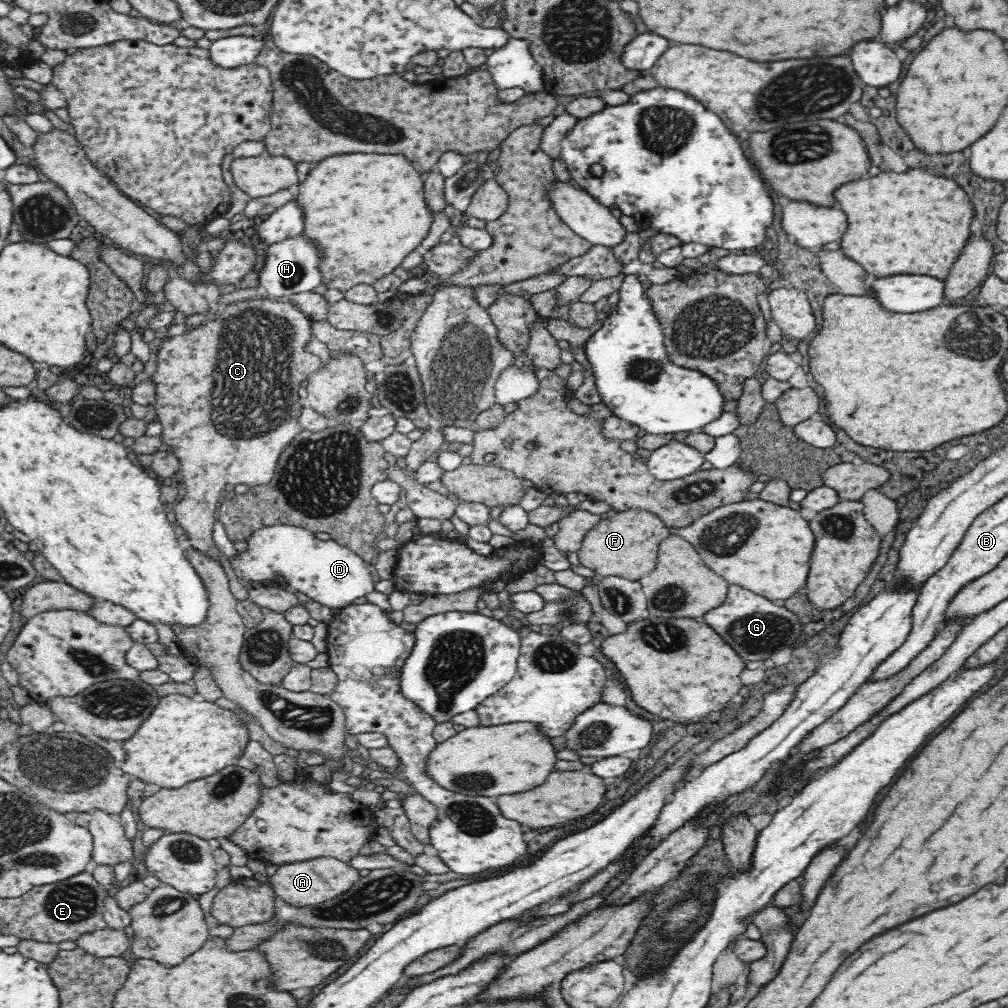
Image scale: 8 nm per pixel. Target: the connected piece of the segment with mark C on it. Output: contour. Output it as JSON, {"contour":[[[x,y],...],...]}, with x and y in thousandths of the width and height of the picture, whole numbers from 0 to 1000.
{"contour":[[[266,296],[244,297],[242,300],[232,300],[224,304],[223,309],[219,313],[211,313],[211,316],[204,316],[204,321],[192,327],[184,329],[175,334],[169,334],[161,337],[158,347],[158,355],[155,369],[152,372],[151,378],[155,382],[155,399],[152,400],[153,406],[156,410],[156,418],[161,422],[160,437],[161,440],[167,442],[167,448],[173,450],[178,457],[179,477],[183,478],[185,491],[172,500],[172,508],[175,513],[175,520],[180,521],[185,527],[185,531],[188,534],[189,544],[203,548],[206,552],[212,555],[218,552],[218,546],[213,542],[210,534],[212,522],[212,510],[216,505],[214,498],[218,494],[218,487],[223,484],[225,480],[235,482],[242,480],[248,483],[258,483],[266,480],[271,476],[272,470],[275,468],[276,458],[280,447],[288,441],[288,438],[300,429],[297,423],[297,413],[304,402],[303,397],[298,395],[296,388],[300,377],[304,377],[311,369],[317,365],[317,354],[312,350],[308,350],[304,346],[305,341],[311,333],[310,326],[311,318],[306,315],[296,304],[289,298],[280,298]]]}

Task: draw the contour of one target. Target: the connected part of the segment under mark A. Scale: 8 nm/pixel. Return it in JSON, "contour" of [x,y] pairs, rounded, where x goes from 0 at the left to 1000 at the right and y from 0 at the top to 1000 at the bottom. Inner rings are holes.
{"contour":[[[317,850],[277,858],[274,866],[271,869],[268,868],[266,873],[271,885],[279,893],[290,899],[304,900],[328,893],[349,881],[357,873],[355,865],[343,854],[329,850]]]}

